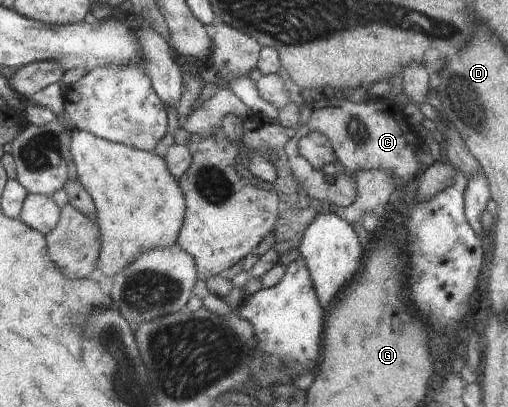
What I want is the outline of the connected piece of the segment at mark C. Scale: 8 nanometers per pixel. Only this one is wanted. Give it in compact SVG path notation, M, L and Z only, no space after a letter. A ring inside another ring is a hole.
M322 95L318 102L309 103L311 114L307 123L295 129L294 135L286 141L283 150L286 157L287 172L294 184L301 185L309 197L323 205L346 206L355 199L355 183L352 174L364 171L385 171L393 179L394 194L402 198L402 189L409 180L417 180L423 170L416 157L418 149L423 148L421 138L415 133L401 111L401 105L387 98L368 98L361 103L338 100ZM307 133L323 135L333 152L334 162L314 168L301 157L297 147L298 139Z

